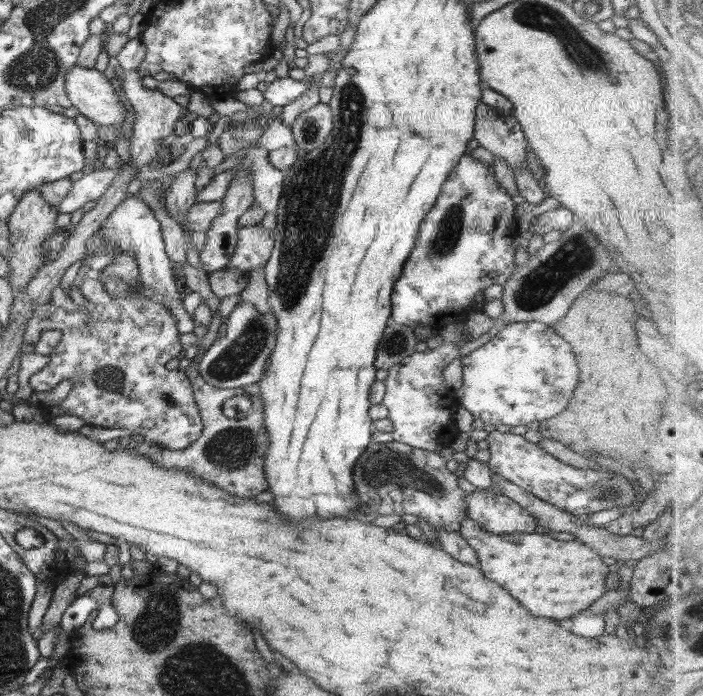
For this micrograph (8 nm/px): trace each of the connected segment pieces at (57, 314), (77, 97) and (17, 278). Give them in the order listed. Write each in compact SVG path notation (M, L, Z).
M115 248L98 253L115 255L116 259L96 275L120 277L131 286L129 294L124 298L112 296L109 305L96 305L87 300L85 305L77 305L77 309L72 312L60 307L54 308L50 302L35 308L32 318L26 322L24 331L26 342L37 343L44 330L61 330L63 335L59 345L49 354L51 356L49 365L30 377L30 387L33 392L47 393L62 380L71 380L73 386L66 399L48 409L58 407L64 411L64 415L76 416L90 427L128 429L138 434L138 440L142 442L156 444L166 450L182 451L200 438L203 421L194 402L190 379L178 369L166 368L166 363L176 358L183 349L179 341L181 332L177 327L177 318L158 300L148 297L146 292L141 292L139 268L133 256L119 252Z
M76 66L66 75L65 89L72 106L97 126L117 126L125 121L126 108L103 73L94 67Z
M38 189L26 192L15 206L14 212L12 212L8 221L12 247L9 250L9 255L5 258L11 266L10 274L6 279L10 282L14 294L28 284L33 274L39 270L47 259L47 252L45 252L47 244L45 242L54 231L59 230L56 224L58 215L57 208L44 200Z

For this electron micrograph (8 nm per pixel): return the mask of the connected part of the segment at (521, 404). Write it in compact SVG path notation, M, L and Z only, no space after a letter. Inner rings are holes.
M513 322L499 328L499 333L483 346L461 358L462 387L455 390L458 407L468 409L474 419L490 425L516 427L552 419L568 407L579 382L579 366L571 344L547 324Z

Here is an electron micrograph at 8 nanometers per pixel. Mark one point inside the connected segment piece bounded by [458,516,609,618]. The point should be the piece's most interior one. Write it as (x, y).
(551, 578)

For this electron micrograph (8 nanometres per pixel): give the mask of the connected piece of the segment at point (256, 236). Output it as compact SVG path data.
M250 223L250 225L239 226L237 233L239 239L226 267L242 269L245 273L250 274L251 270L265 266L275 245L275 231L265 229L260 223Z

